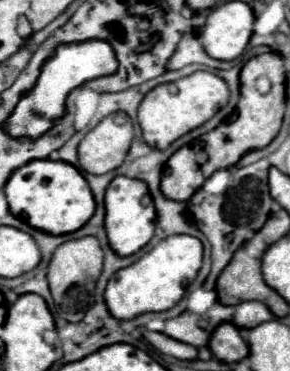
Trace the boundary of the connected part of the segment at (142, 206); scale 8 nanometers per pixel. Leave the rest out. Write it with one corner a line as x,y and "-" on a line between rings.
117,175
105,193
105,231
107,239
117,255
133,255
143,249
155,231
155,205
153,197
149,195
149,187
141,179
133,179
127,175

